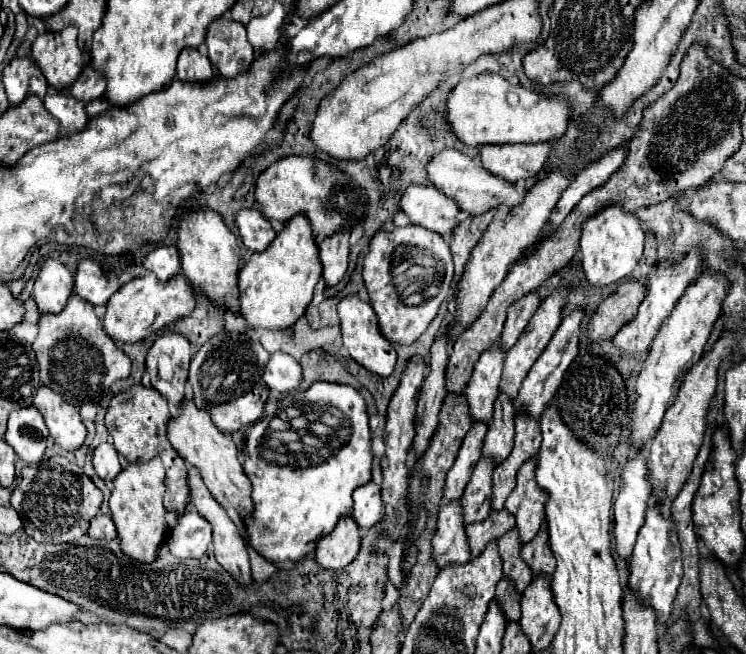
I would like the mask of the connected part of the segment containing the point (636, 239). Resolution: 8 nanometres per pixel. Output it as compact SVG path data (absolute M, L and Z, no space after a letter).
M609 206L585 220L581 236L581 268L585 272L585 280L595 288L603 288L627 278L641 260L643 240L645 234L635 214L623 212L619 206Z

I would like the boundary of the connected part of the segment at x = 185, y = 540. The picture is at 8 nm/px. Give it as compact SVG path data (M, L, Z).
M191 510L185 516L181 516L167 538L167 546L177 558L201 558L209 550L209 544L209 522L197 510Z

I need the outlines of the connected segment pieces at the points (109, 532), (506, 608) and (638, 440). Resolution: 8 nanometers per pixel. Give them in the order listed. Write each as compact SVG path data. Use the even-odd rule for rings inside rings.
M53 456L49 460L43 460L37 466L29 466L23 470L21 480L11 494L11 506L21 516L25 532L33 540L47 542L47 544L73 542L73 540L81 538L87 532L87 528L89 528L87 534L91 538L99 538L99 540L117 538L111 516L99 514L99 506L103 500L101 490L91 482L89 476L69 472L67 466L71 466L71 464L65 458ZM89 520L91 520L91 526L89 526Z
M501 580L497 584L497 592L495 592L495 598L497 606L501 608L501 612L505 614L505 620L507 622L517 622L519 620L519 600L521 600L521 594L517 594L513 588L511 588L511 582L509 580Z
M703 274L695 280L695 284L689 284L685 294L677 300L673 312L663 322L659 334L655 336L651 350L643 362L643 368L637 376L637 400L631 412L631 424L629 424L629 444L633 450L643 450L647 442L653 440L653 436L661 428L661 420L665 410L673 404L677 398L679 386L697 360L701 360L705 344L709 340L709 334L713 330L713 324L721 312L721 302L729 290L729 282L725 276L717 274Z

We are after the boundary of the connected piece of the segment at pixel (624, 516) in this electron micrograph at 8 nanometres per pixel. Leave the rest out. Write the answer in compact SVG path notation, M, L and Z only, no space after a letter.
M639 452L623 468L621 488L619 488L619 494L613 502L613 522L615 522L615 526L613 526L613 544L615 544L615 552L623 560L631 558L633 544L637 540L637 532L645 522L645 512L647 512L649 494L651 494L651 486L645 480L645 474L647 474L647 456L645 456L645 452Z

